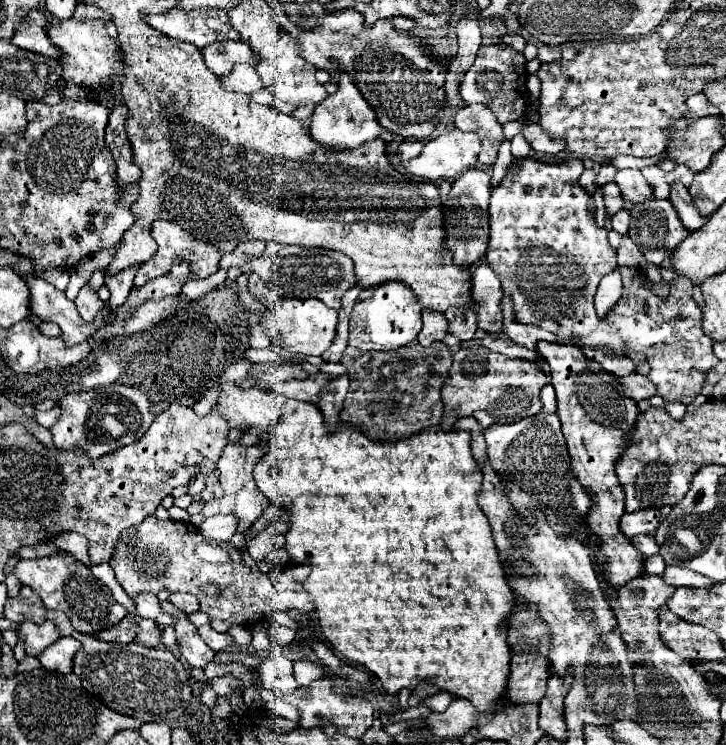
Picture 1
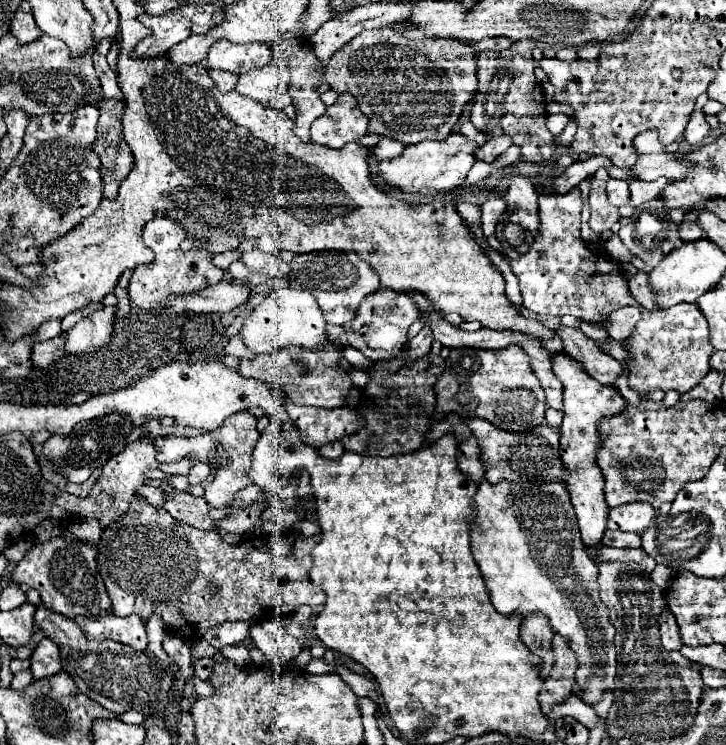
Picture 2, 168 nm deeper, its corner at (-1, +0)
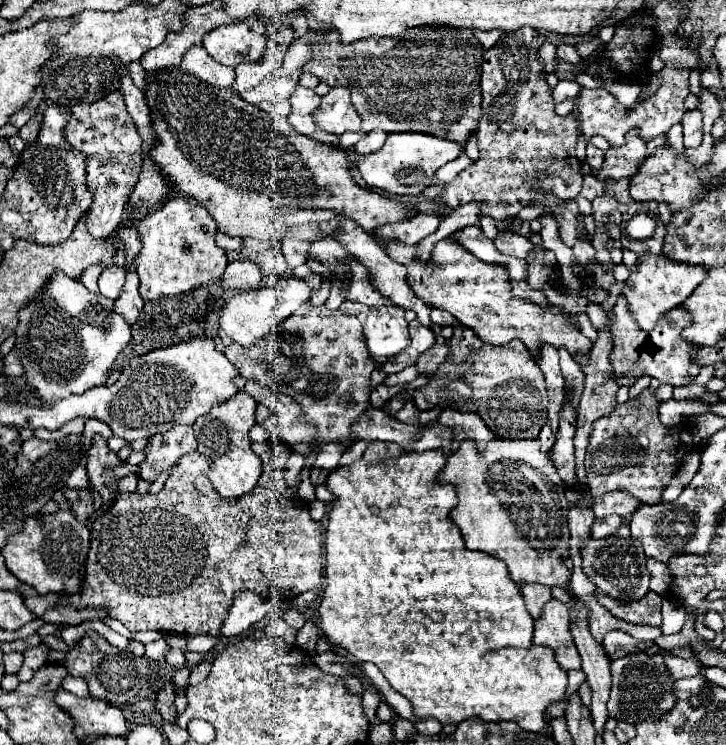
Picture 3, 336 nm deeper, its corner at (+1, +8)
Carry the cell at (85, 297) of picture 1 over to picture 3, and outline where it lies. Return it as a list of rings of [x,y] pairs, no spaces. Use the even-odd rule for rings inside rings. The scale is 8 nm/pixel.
[[[54,273],[48,287],[42,299],[36,297],[18,313],[20,325],[16,329],[16,349],[24,353],[26,377],[44,405],[102,385],[118,353],[130,341],[130,325],[114,313],[112,299],[90,293],[80,280],[64,273]]]

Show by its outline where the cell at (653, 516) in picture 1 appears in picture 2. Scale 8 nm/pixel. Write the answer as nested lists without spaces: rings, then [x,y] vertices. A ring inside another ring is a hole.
[[[634,501],[608,511],[608,529],[642,533],[644,529],[648,529],[648,525],[652,525],[654,519],[656,519],[656,511],[652,509],[652,505]]]

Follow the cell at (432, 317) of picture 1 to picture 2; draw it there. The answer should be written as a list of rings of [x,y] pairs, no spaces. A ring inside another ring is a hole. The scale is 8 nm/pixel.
[[[424,327],[416,337],[412,337],[408,341],[408,357],[412,361],[422,359],[430,351],[430,343],[432,343],[432,331],[428,327]]]

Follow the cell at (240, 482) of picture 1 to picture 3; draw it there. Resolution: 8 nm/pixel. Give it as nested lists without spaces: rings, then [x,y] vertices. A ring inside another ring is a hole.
[[[240,391],[230,401],[198,417],[198,421],[194,421],[192,425],[198,441],[198,451],[212,461],[208,469],[210,483],[222,497],[242,497],[250,493],[258,483],[262,465],[258,455],[252,451],[252,443],[248,437],[248,431],[256,425],[254,413],[256,413],[256,401]]]

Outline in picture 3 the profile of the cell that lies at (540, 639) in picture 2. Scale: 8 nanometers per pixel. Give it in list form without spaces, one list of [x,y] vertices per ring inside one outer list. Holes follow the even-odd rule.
[[[530,583],[530,585],[520,587],[520,591],[522,591],[522,595],[524,595],[524,601],[526,601],[526,607],[528,607],[530,615],[532,615],[534,619],[538,619],[540,613],[542,613],[542,609],[544,609],[544,605],[552,599],[550,589],[544,587],[544,585]]]

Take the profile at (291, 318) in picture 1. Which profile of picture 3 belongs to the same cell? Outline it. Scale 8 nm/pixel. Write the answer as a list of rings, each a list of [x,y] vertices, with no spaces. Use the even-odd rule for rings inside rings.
[[[280,277],[276,281],[276,287],[258,287],[254,291],[244,291],[232,297],[220,315],[220,327],[222,331],[238,345],[250,347],[254,341],[262,339],[274,325],[280,325],[286,321],[286,317],[294,315],[306,301],[310,299],[310,287],[304,279],[296,277]]]

